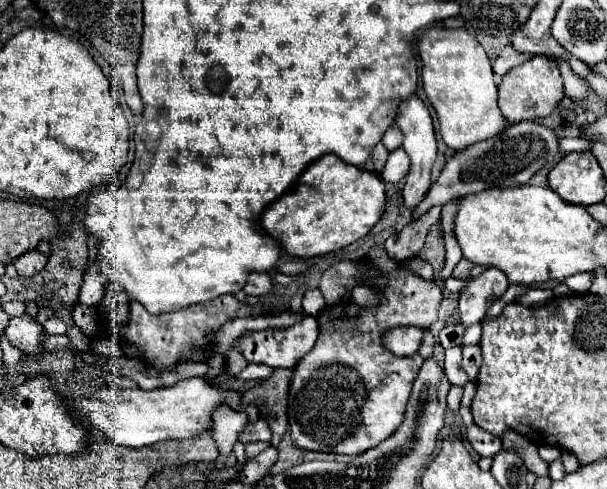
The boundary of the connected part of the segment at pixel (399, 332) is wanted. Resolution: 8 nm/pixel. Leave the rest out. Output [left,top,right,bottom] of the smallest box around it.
[384,326,424,356]

